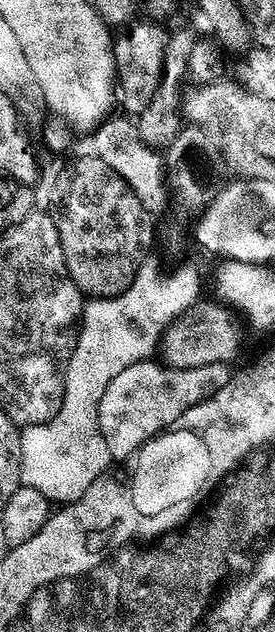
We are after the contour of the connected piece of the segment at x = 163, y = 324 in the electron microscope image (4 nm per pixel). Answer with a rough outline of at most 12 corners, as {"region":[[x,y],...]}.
{"region":[[147,259],[84,304],[61,407],[20,432],[22,484],[81,499],[113,458],[97,411],[200,300]]}

